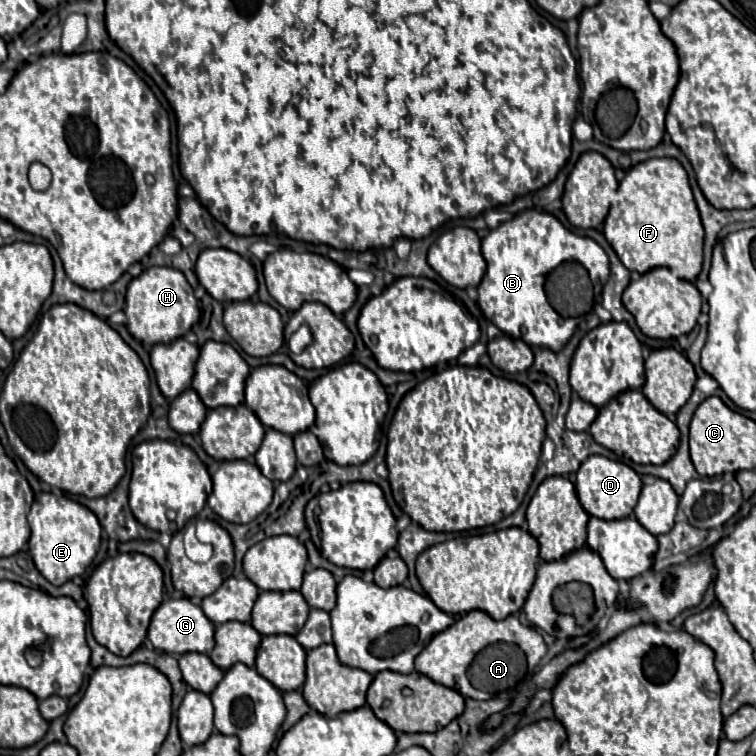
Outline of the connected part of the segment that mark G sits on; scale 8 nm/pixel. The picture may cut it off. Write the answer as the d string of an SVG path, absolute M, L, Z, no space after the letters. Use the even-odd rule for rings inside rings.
M188 598L166 600L158 606L152 616L148 638L152 646L166 654L186 654L186 652L210 652L214 648L214 624L206 618L198 604L192 604Z

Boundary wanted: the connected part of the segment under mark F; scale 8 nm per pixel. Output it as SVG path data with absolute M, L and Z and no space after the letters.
M650 158L650 160L646 160L646 162L640 162L640 164L636 164L636 166L631 167L626 171L626 175L622 180L618 180L618 188L616 188L616 194L614 194L614 198L612 198L612 202L610 202L610 208L608 208L608 214L606 214L606 218L604 218L604 222L598 226L598 228L588 228L588 229L596 229L603 233L606 240L610 242L610 246L614 248L614 252L618 254L618 258L620 258L620 262L628 268L628 270L634 270L634 272L640 272L640 274L644 274L644 272L648 272L648 270L652 270L652 268L658 268L658 266L666 266L666 268L670 268L678 278L682 278L682 280L688 280L688 282L694 282L696 278L698 278L698 274L700 274L702 270L702 246L704 246L704 228L702 228L702 222L700 218L700 214L698 214L698 208L696 208L696 202L694 202L694 196L692 196L692 188L690 188L690 182L688 182L688 174L686 174L686 170L682 168L682 164L676 160L676 158Z

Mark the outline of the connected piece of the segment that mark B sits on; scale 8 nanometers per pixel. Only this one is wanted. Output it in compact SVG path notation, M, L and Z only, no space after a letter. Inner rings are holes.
M537 209L524 210L514 215L512 220L490 230L484 238L484 260L488 270L478 286L478 306L484 316L506 336L520 338L528 346L542 346L552 352L560 352L564 348L572 338L579 319L558 316L554 314L554 308L546 304L546 294L542 292L546 272L556 268L560 262L576 260L588 270L596 296L602 294L602 286L610 274L608 256L592 238L576 236L564 228L556 216Z

